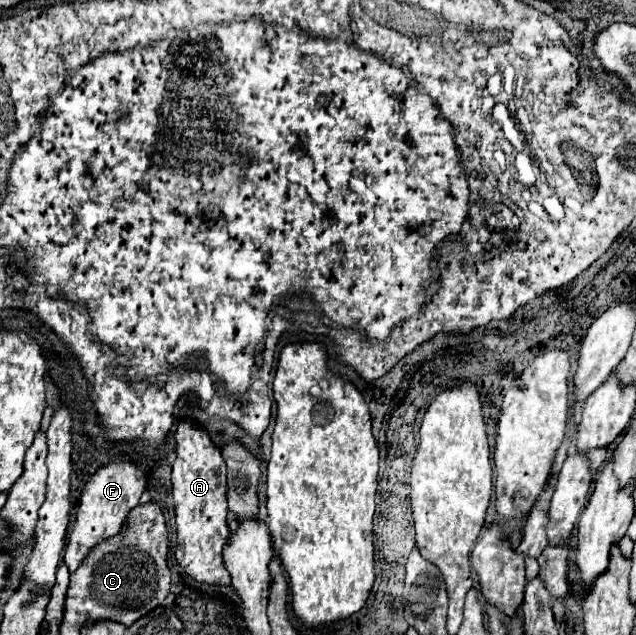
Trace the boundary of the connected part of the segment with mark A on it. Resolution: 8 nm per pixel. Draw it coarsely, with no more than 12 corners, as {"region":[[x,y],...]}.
{"region":[[181,419],[173,463],[179,567],[229,585],[227,475],[207,431]]}

